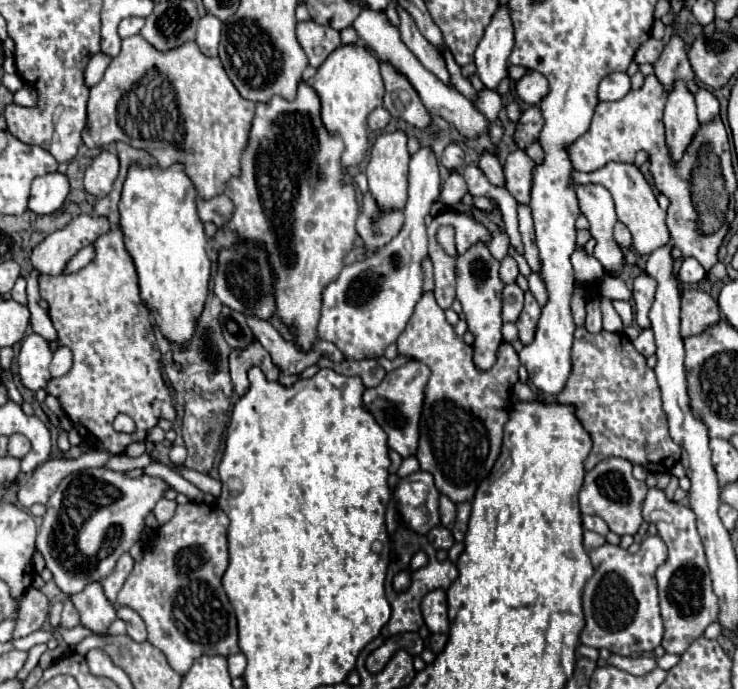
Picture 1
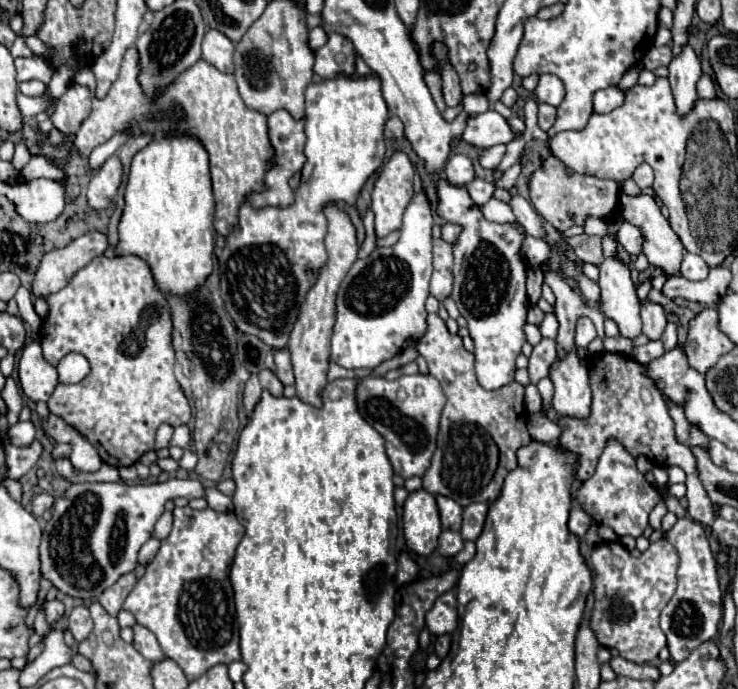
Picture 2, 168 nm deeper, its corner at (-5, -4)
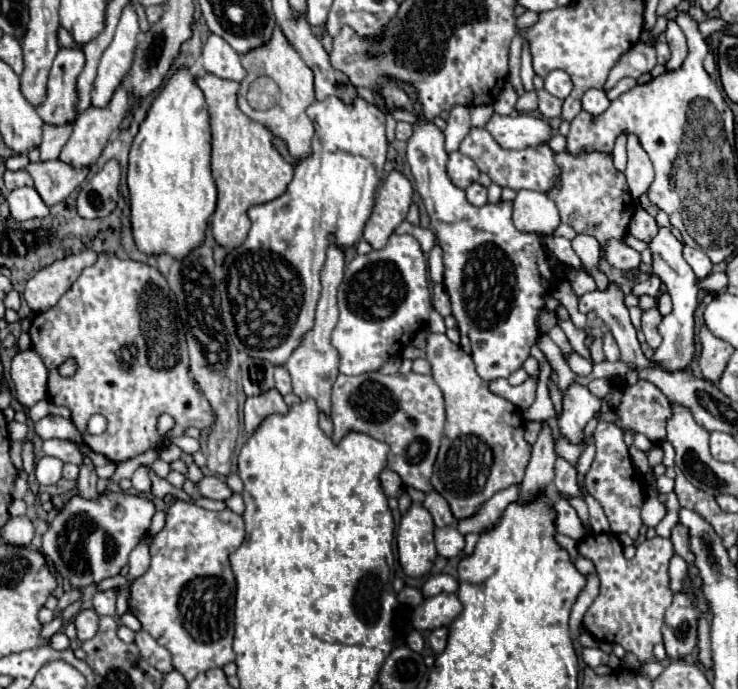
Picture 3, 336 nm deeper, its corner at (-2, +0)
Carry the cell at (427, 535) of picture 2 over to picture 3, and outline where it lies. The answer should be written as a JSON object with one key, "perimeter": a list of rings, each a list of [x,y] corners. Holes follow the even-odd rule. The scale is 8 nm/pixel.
{"perimeter":[[[412,504],[408,514],[402,516],[396,534],[398,560],[408,578],[424,578],[436,560],[434,546],[434,522],[428,510],[420,504]]]}

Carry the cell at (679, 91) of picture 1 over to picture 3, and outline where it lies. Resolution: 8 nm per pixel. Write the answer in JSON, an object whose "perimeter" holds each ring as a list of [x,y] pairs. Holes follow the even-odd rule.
{"perimeter":[[[668,20],[668,26],[664,30],[664,36],[666,36],[666,42],[672,50],[672,58],[668,60],[666,64],[666,70],[676,70],[682,66],[686,54],[688,54],[688,46],[686,46],[686,36],[682,34],[680,26],[674,22],[674,20]]]}

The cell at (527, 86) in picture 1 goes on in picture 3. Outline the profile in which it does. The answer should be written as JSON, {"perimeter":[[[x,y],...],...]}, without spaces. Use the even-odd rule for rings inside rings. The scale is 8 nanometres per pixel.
{"perimeter":[[[554,70],[544,78],[544,88],[556,98],[568,98],[572,92],[572,80],[564,70]]]}

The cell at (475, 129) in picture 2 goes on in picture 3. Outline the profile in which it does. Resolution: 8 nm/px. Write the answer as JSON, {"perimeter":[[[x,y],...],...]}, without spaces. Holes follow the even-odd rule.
{"perimeter":[[[494,114],[486,124],[486,130],[502,148],[508,150],[524,150],[530,146],[548,144],[552,138],[552,126],[548,120],[530,114],[518,114],[516,118]]]}

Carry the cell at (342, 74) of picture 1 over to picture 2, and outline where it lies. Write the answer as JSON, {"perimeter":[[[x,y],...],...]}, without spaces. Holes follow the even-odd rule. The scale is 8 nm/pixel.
{"perimeter":[[[375,72],[367,76],[355,74],[339,74],[333,80],[323,80],[319,84],[309,84],[305,92],[307,102],[307,142],[305,156],[307,162],[301,170],[301,186],[295,192],[295,204],[291,208],[261,208],[253,210],[249,204],[239,208],[239,222],[233,232],[227,236],[223,254],[221,254],[221,298],[225,302],[227,312],[231,314],[235,326],[245,332],[261,338],[271,348],[285,348],[289,340],[289,332],[297,320],[299,306],[315,282],[315,272],[325,264],[325,246],[323,236],[327,232],[327,220],[321,214],[321,208],[327,202],[347,202],[355,204],[357,194],[367,182],[367,178],[383,164],[385,156],[385,140],[383,140],[383,124],[389,118],[387,104],[381,94],[379,76]]]}

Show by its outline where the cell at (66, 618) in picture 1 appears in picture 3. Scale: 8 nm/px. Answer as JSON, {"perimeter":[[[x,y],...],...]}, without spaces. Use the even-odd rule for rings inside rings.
{"perimeter":[[[80,610],[78,616],[74,618],[74,624],[78,628],[78,638],[84,642],[84,640],[90,640],[96,636],[96,630],[98,630],[98,614],[94,610]]]}

